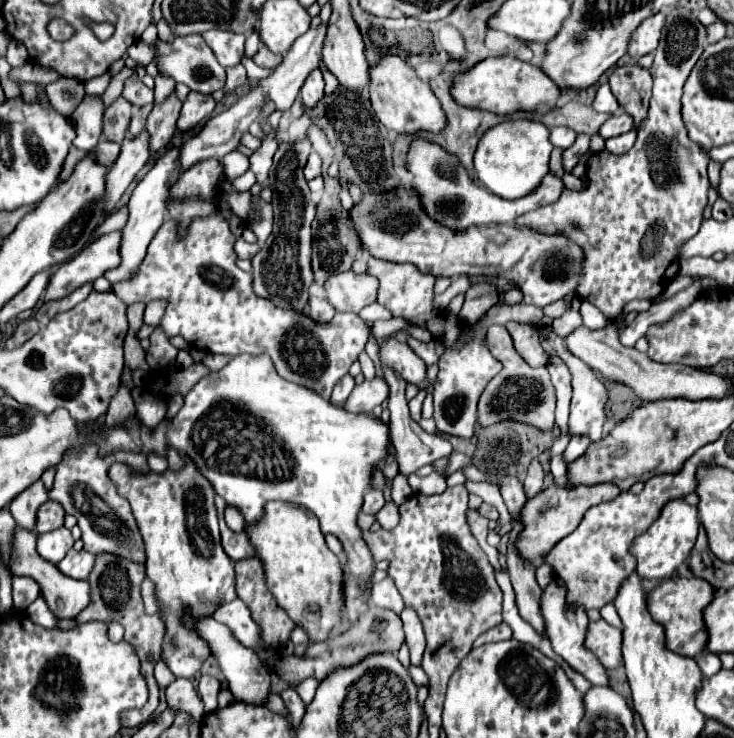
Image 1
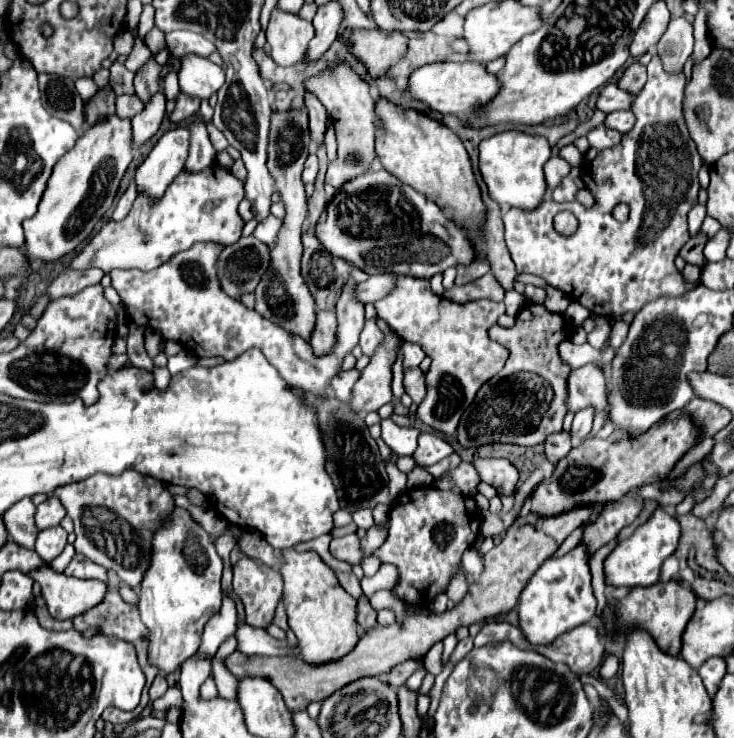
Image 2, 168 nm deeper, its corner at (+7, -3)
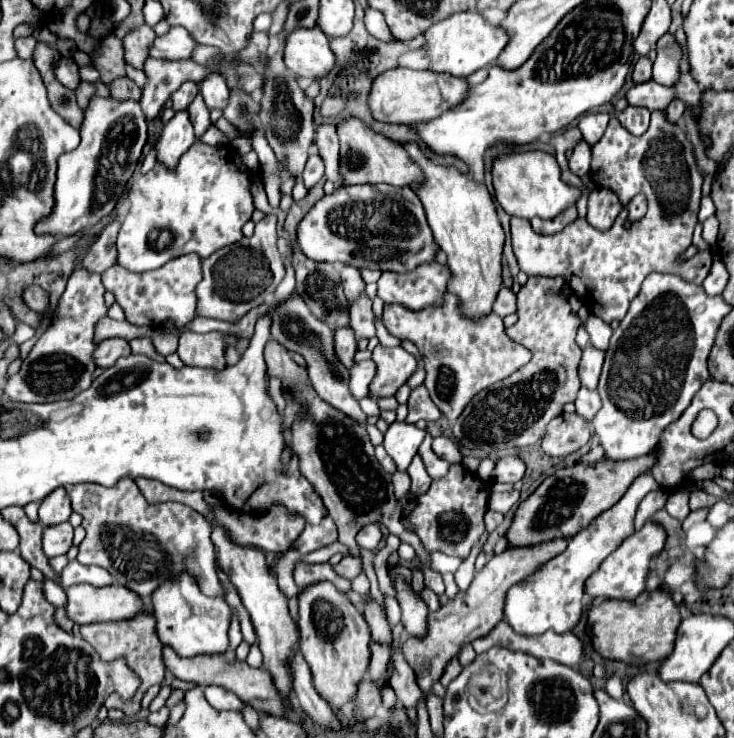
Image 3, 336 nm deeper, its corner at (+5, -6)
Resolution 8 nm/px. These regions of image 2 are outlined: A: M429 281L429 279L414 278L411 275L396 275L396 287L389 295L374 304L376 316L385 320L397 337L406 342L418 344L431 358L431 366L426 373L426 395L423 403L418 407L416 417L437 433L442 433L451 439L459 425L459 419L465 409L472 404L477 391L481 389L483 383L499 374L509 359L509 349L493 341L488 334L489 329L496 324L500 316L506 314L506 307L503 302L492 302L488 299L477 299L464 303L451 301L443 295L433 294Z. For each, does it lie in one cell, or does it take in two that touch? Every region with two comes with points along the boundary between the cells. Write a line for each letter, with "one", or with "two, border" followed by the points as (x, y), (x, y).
A: one

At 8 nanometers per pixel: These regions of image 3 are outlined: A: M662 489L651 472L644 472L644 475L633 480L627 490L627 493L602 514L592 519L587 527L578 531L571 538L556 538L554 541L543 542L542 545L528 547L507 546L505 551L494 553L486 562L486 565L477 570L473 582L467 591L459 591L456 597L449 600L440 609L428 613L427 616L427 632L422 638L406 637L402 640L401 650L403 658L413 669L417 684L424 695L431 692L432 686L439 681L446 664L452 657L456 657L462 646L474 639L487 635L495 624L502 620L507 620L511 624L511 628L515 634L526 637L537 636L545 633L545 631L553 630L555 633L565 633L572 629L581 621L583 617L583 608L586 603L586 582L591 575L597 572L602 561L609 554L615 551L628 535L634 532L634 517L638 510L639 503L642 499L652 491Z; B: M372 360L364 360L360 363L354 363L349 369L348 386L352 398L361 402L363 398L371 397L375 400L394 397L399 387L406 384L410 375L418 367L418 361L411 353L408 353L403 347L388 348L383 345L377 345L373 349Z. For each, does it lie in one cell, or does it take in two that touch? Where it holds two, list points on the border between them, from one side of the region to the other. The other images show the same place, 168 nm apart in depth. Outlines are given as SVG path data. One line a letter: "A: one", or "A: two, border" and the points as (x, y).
A: two, border (568, 538), (566, 547), (559, 554), (543, 562), (506, 593), (503, 600), (504, 619)
B: two, border (372, 360), (375, 365), (375, 371), (374, 376), (367, 385), (368, 395)

